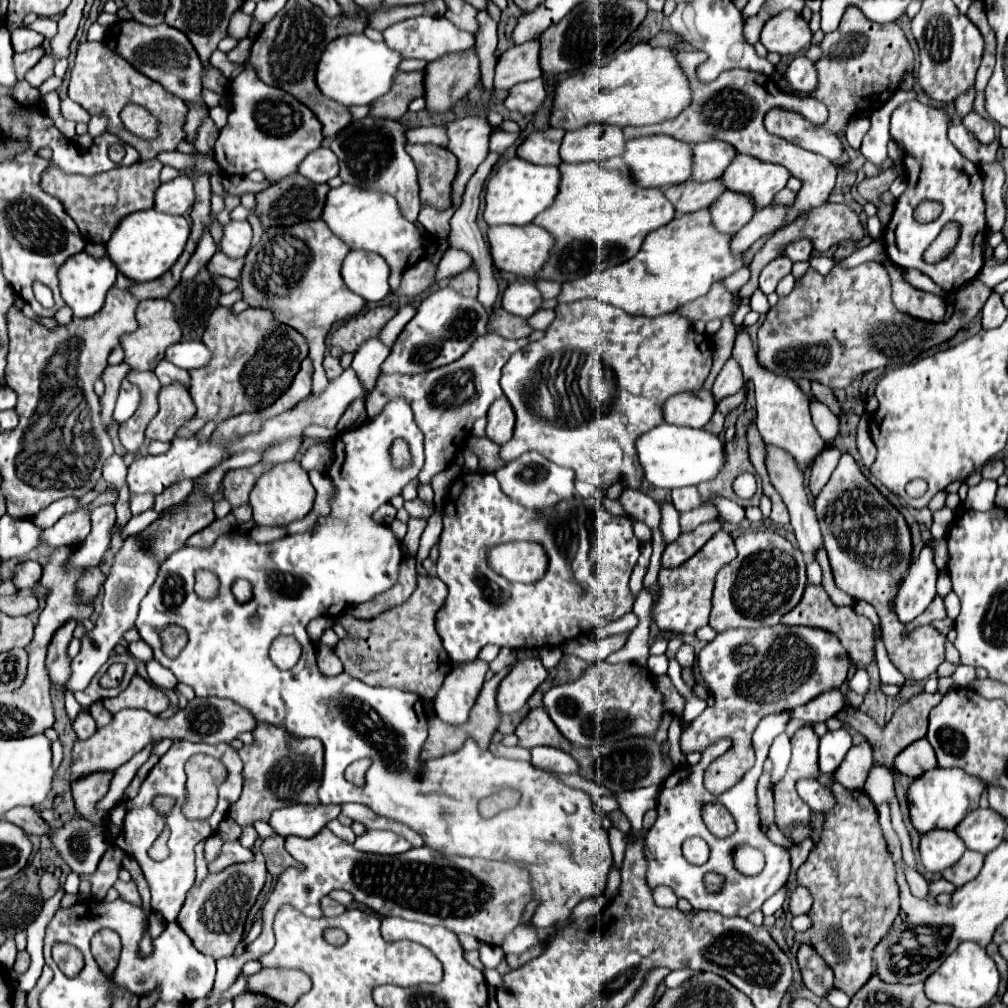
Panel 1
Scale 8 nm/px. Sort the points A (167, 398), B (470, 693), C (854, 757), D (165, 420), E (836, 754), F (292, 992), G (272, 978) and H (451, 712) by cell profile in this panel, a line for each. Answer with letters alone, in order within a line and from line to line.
A D
B H
C
E
F G

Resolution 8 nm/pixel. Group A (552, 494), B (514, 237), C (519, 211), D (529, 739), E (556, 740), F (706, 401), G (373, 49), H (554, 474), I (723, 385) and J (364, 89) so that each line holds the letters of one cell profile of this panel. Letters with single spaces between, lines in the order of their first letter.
A H
B
C
D E
F
G J
I

